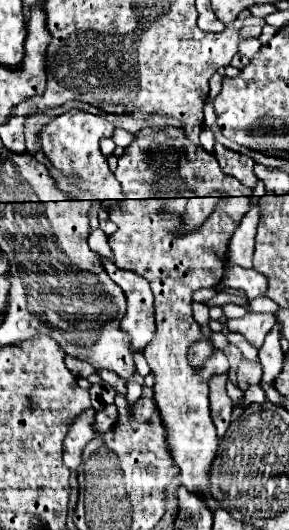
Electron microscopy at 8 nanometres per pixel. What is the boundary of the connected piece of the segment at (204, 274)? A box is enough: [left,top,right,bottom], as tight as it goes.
[108,175,251,509]

